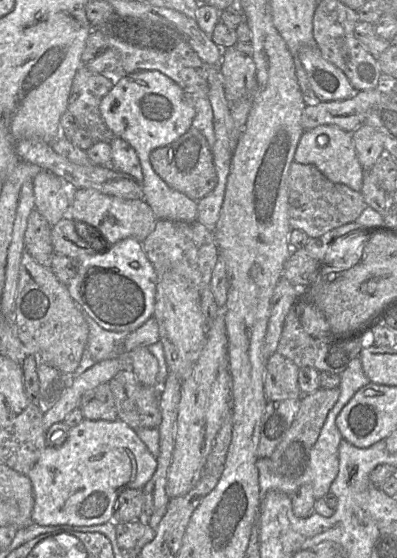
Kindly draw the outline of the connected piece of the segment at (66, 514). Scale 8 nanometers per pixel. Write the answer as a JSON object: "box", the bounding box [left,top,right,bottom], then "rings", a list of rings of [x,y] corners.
{"box":[27,419,157,526],"rings":[[[83,419],[70,428],[61,446],[47,446],[27,475],[34,495],[32,522],[93,526],[111,521],[119,494],[128,488],[143,489],[156,467],[157,457],[125,422]]]}

